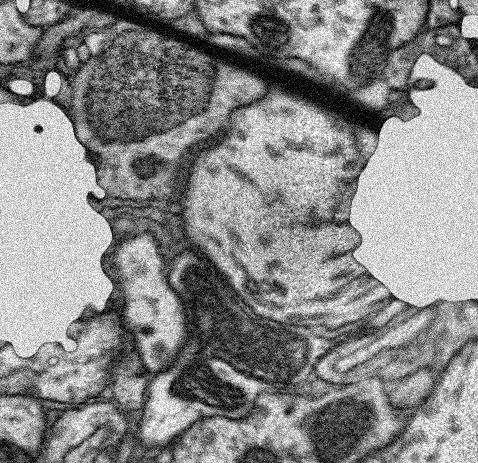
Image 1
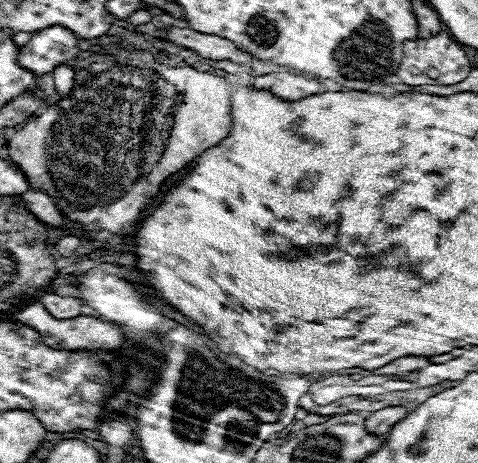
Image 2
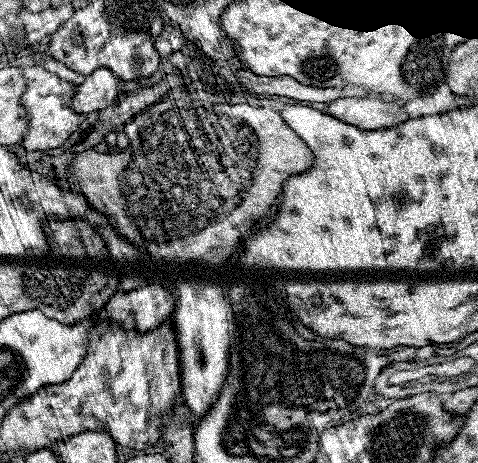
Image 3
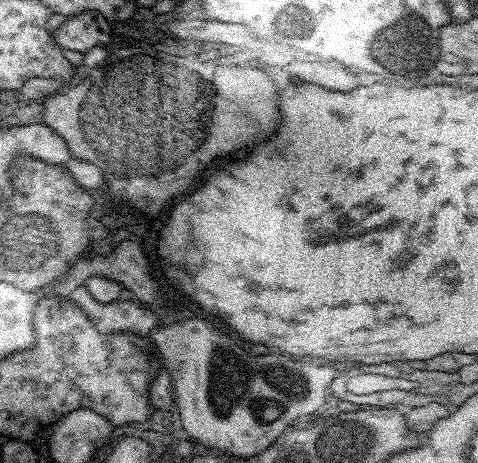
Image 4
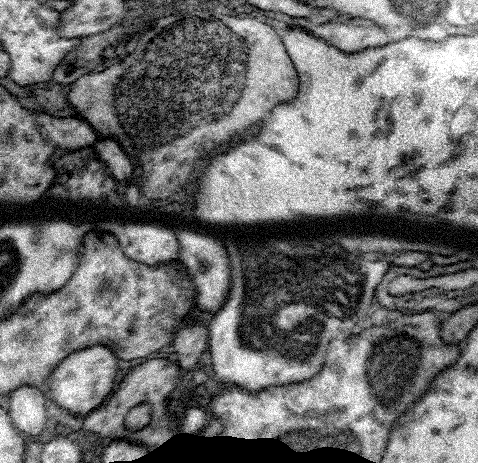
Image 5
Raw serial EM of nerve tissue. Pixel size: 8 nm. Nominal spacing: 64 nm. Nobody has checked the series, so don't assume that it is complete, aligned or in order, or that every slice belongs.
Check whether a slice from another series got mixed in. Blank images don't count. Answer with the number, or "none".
none

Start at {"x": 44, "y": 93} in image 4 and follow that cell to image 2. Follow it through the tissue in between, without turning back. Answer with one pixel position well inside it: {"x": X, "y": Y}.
{"x": 11, "y": 115}

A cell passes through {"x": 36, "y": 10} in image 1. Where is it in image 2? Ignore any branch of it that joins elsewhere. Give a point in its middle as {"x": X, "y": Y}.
{"x": 48, "y": 49}

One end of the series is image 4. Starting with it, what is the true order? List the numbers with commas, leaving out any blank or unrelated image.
4, 2, 5, 3, 1

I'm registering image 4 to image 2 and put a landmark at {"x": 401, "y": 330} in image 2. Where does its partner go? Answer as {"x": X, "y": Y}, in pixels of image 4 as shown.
{"x": 444, "y": 321}

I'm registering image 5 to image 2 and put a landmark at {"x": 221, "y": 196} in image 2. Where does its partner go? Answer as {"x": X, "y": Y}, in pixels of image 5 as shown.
{"x": 291, "y": 154}

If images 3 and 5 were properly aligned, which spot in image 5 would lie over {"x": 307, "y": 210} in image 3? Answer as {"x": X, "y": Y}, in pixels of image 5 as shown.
{"x": 289, "y": 146}

